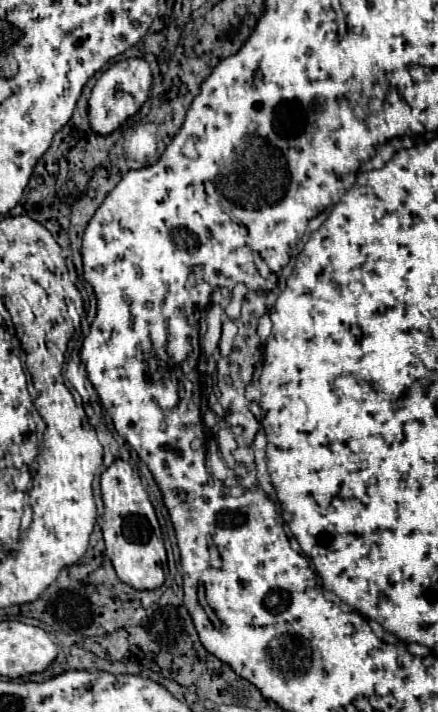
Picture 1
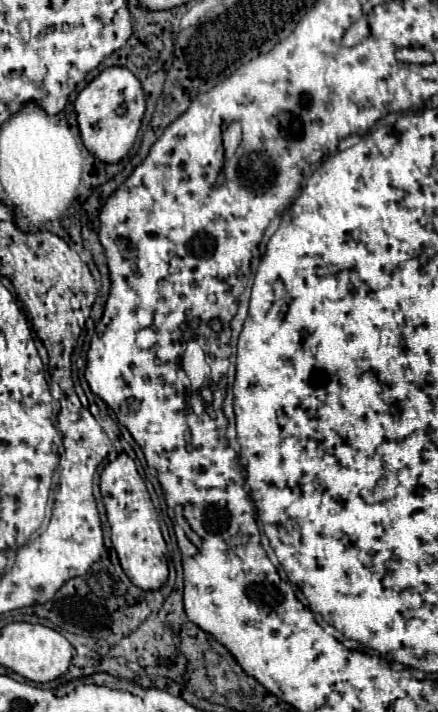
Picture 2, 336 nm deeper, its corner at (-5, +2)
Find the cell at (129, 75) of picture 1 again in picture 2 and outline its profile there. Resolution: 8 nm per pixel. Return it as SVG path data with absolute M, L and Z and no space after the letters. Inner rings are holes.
M112 66L100 72L76 98L74 102L80 136L84 146L102 162L120 162L132 148L140 122L146 110L146 94L140 80L122 66Z

